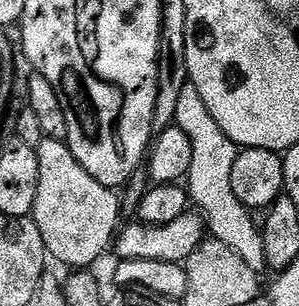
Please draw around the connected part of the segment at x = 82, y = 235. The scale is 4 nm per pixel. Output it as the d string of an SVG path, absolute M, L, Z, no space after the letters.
M44 138L38 150L41 162L41 182L37 182L37 202L33 219L37 230L41 230L41 238L47 247L48 257L52 261L60 260L61 263L68 264L68 269L71 270L90 269L92 267L90 264L94 260L101 259L106 248L108 251L112 247L117 235L117 229L121 224L119 200L115 197L118 195L112 189L101 186L101 182L97 182L97 178L93 178L93 174L85 170L85 166L81 166L81 162L73 158L71 149L64 141Z

